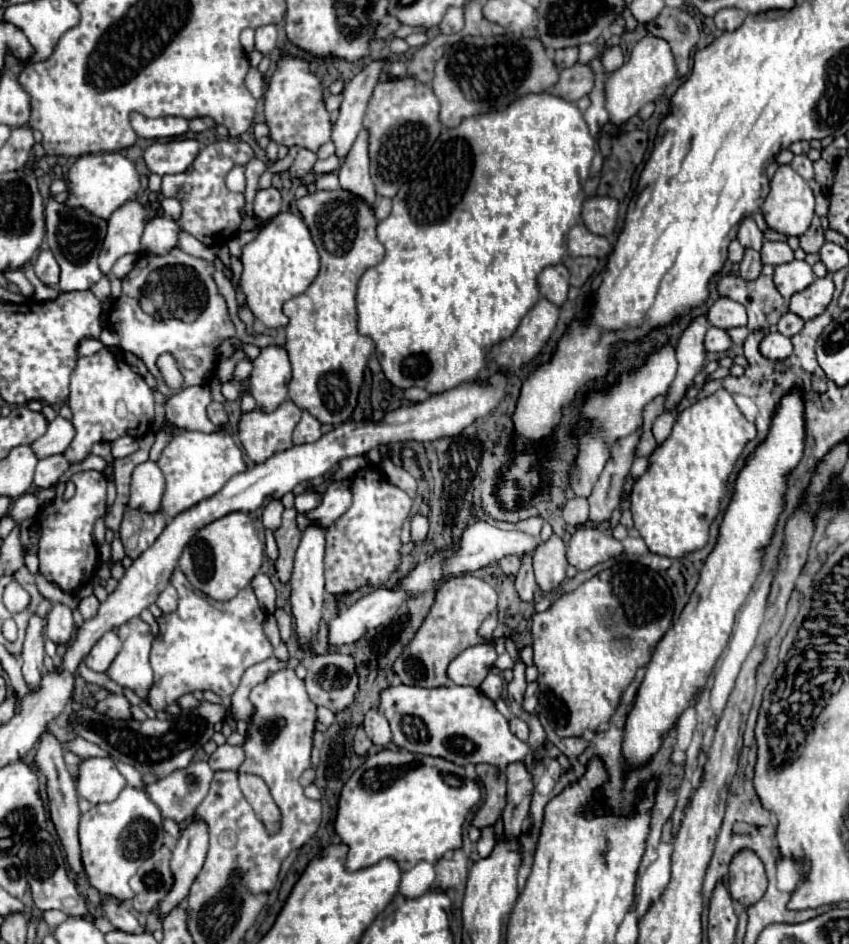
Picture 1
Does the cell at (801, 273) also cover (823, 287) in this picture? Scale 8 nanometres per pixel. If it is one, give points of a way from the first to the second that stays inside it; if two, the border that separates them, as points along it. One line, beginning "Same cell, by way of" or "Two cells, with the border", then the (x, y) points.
Two cells, with the border (790, 299), (794, 294), (802, 292), (802, 290), (808, 288), (808, 286), (810, 286), (810, 284), (813, 284), (817, 279)

